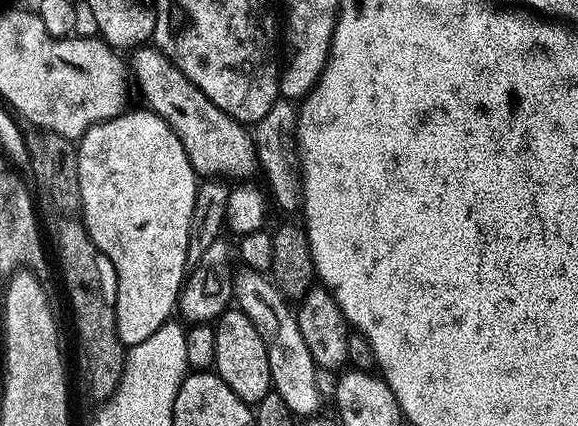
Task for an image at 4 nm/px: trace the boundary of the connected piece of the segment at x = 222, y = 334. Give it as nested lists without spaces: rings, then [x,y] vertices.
[[[232,306],[214,321],[216,337],[214,338],[214,371],[217,376],[242,398],[249,406],[255,406],[272,391],[270,378],[270,358],[266,358],[266,342],[262,342],[262,334],[254,330],[254,322],[246,318],[239,308]]]

